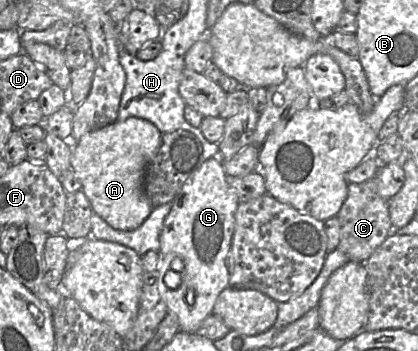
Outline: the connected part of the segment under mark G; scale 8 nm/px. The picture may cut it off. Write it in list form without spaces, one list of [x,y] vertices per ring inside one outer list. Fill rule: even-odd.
[[[220,157],[205,160],[172,202],[160,234],[158,286],[168,313],[177,317],[181,331],[195,334],[201,323],[212,314],[219,294],[230,286],[226,258],[239,204],[237,195],[227,182]],[[175,258],[183,262],[181,283],[178,288],[169,289],[163,279]]]

